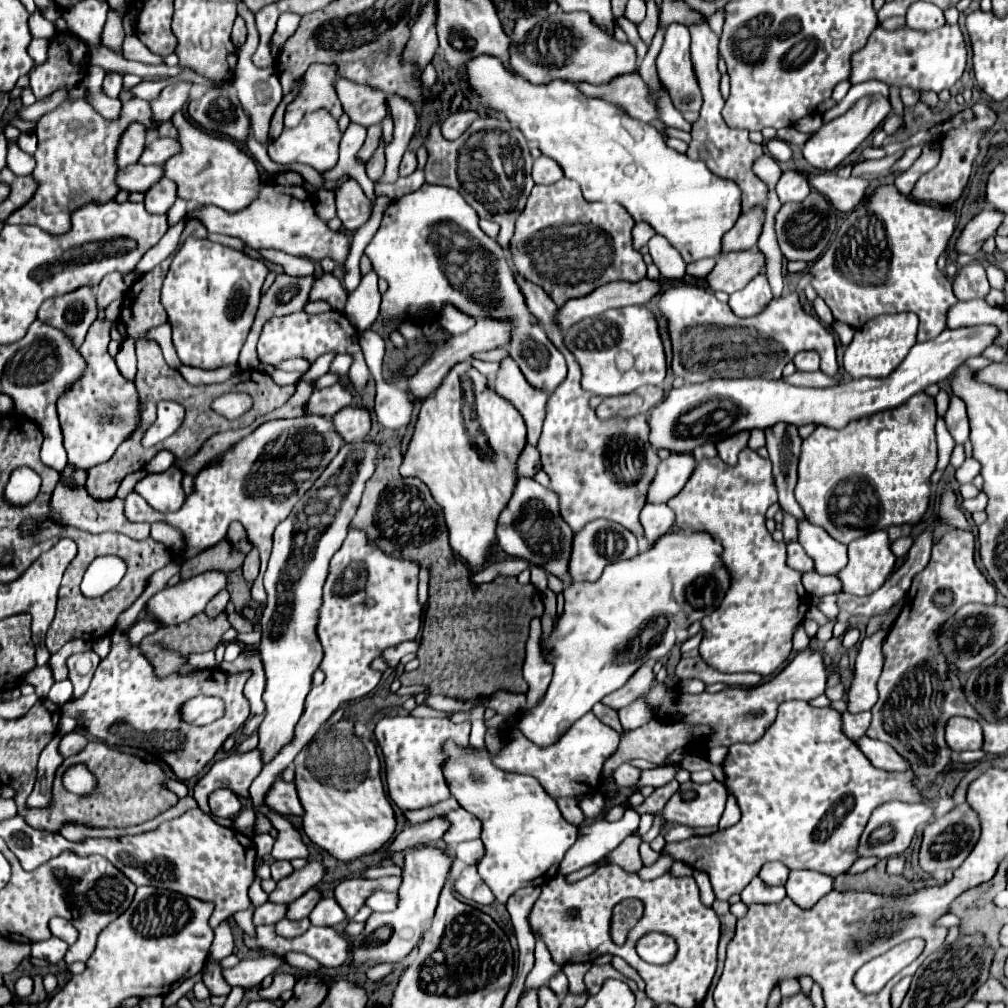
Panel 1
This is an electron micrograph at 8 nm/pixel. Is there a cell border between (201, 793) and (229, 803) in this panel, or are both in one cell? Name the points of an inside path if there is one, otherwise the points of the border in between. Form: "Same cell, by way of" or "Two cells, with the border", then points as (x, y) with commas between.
Two cells, with the border (233, 820), (214, 815), (209, 808), (208, 799), (213, 790), (221, 788), (231, 789), (240, 798)

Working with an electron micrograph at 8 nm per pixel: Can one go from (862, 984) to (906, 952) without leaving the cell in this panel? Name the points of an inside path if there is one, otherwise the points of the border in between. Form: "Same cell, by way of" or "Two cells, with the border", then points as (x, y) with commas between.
Same cell, by way of (866, 974)

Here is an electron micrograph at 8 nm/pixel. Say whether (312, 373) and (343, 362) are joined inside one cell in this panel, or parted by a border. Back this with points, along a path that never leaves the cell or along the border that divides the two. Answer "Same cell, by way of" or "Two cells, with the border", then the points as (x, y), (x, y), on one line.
Two cells, with the border (329, 372), (330, 365), (332, 364), (332, 361), (335, 359), (335, 356), (337, 354)

